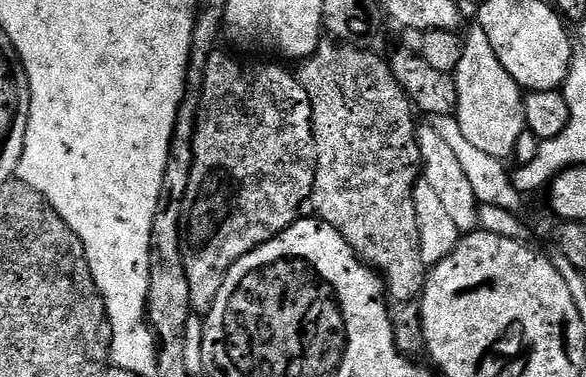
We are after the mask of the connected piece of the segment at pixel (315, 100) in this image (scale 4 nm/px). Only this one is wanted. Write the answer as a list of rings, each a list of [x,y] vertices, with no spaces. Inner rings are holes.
[[[332,39],[322,40],[310,57],[304,58],[300,62],[301,70],[296,70],[295,76],[300,81],[301,86],[307,91],[311,111],[313,112],[313,141],[317,145],[317,174],[313,180],[313,192],[311,194],[312,212],[320,220],[326,221],[347,243],[353,248],[362,261],[368,263],[379,274],[386,294],[394,302],[412,301],[425,288],[425,279],[427,276],[427,266],[419,255],[419,223],[415,219],[415,203],[413,202],[413,186],[419,180],[418,166],[421,164],[419,147],[417,146],[417,125],[415,110],[409,103],[409,96],[395,83],[395,75],[391,75],[388,60],[384,56],[380,57],[377,53],[372,53],[369,47],[359,45],[346,45],[338,43]]]

